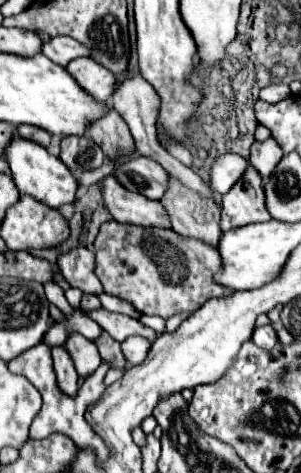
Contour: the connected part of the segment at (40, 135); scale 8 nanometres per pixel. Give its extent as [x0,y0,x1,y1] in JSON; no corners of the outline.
[18,126,52,146]

